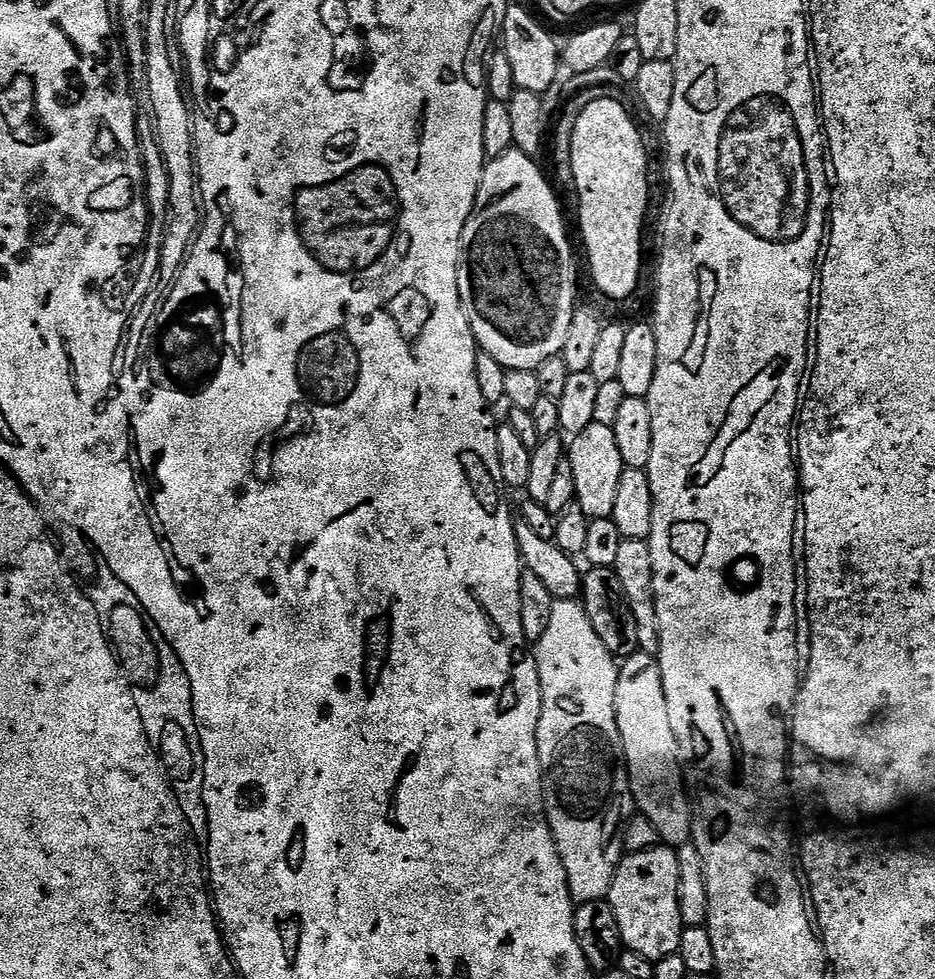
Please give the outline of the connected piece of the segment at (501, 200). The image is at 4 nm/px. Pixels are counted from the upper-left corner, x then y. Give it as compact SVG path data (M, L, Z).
M513 150L493 156L485 163L480 189L464 227L462 260L467 270L458 274L460 301L479 351L496 359L504 369L531 372L542 366L546 358L563 353L566 334L578 307L576 260L564 229L564 216L555 190L534 161L531 155Z

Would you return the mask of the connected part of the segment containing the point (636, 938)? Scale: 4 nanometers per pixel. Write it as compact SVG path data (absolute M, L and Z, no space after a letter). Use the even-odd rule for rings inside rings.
M657 846L625 855L616 868L616 877L606 899L614 910L614 918L618 918L620 939L627 951L642 954L653 962L679 953L685 926L678 910L678 858L673 849Z

